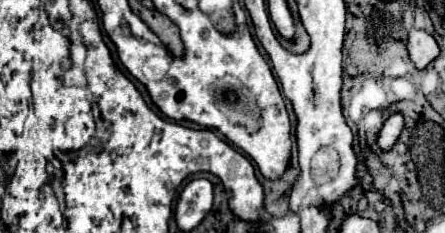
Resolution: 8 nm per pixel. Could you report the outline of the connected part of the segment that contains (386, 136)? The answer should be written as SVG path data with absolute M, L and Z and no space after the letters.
M391 113L391 115L385 119L383 127L379 129L379 135L377 135L377 145L379 145L379 149L381 149L381 151L391 151L393 145L395 145L395 141L399 139L403 127L405 127L403 115L401 115L401 113Z

